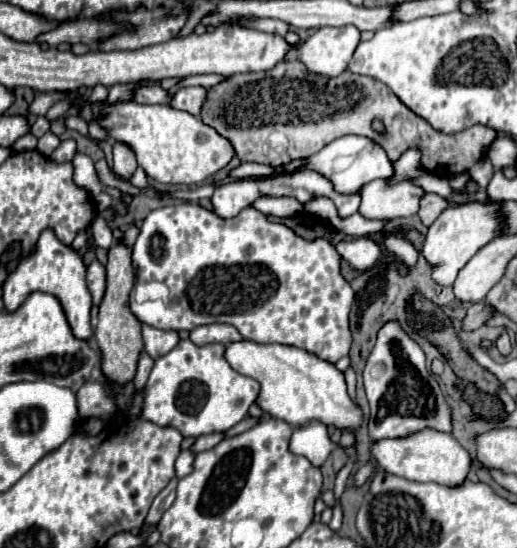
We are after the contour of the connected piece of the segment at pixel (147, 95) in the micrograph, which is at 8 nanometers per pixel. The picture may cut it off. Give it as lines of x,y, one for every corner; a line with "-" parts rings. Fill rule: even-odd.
139,85
133,89
133,99
137,103
169,103
171,97
159,85

